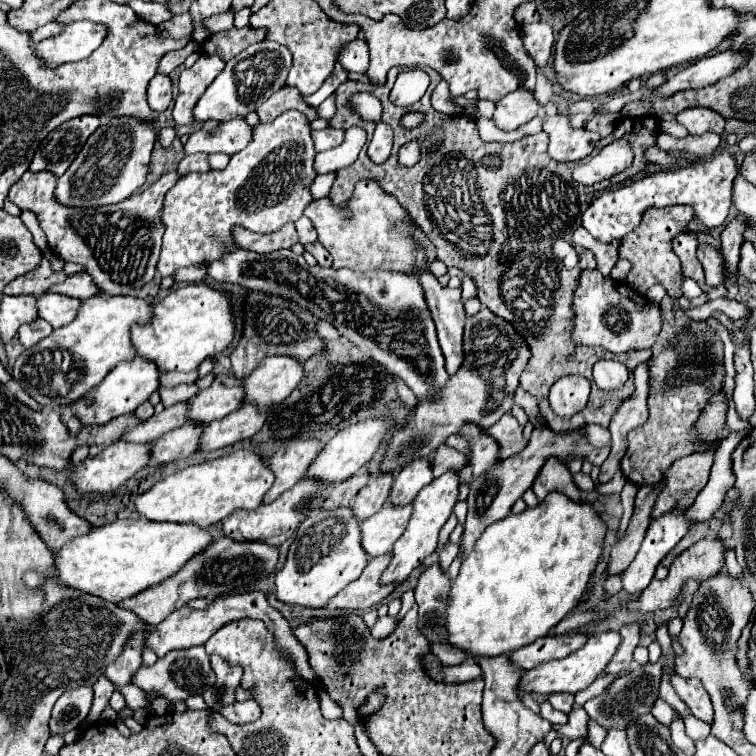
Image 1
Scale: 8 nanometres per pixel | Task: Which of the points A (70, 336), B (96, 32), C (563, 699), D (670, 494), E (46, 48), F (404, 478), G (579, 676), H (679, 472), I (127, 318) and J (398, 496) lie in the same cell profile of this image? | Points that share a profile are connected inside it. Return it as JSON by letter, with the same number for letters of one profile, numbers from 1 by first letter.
{"A":1,"B":2,"C":3,"D":4,"E":2,"F":5,"G":6,"H":4,"I":1,"J":5}

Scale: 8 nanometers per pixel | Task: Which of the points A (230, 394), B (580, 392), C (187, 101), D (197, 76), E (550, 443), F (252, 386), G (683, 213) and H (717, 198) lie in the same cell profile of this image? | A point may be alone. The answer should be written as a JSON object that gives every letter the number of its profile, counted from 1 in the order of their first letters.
{"A":1,"B":2,"C":3,"D":3,"E":4,"F":5,"G":6,"H":7}

